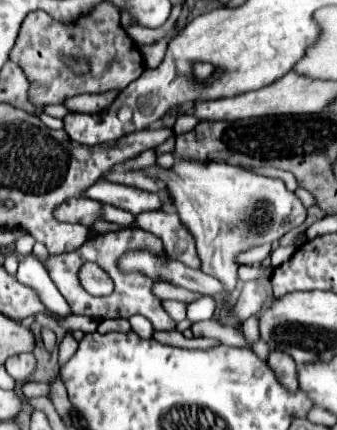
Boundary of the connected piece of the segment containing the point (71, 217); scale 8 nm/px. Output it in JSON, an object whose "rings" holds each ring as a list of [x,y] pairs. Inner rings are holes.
{"rings":[[[73,197],[67,203],[63,203],[63,207],[59,207],[55,211],[55,217],[59,221],[67,221],[67,223],[81,223],[85,227],[93,227],[97,221],[103,221],[101,215],[101,203],[87,199],[87,197]]]}

